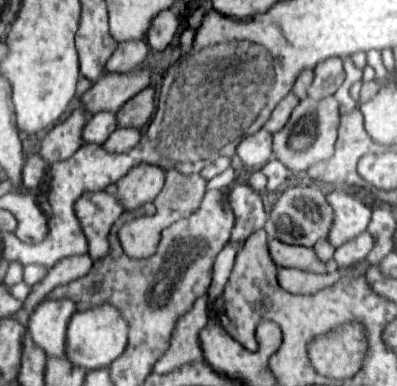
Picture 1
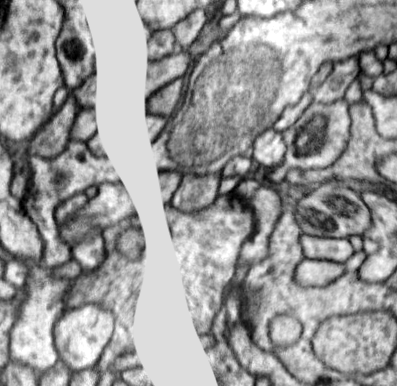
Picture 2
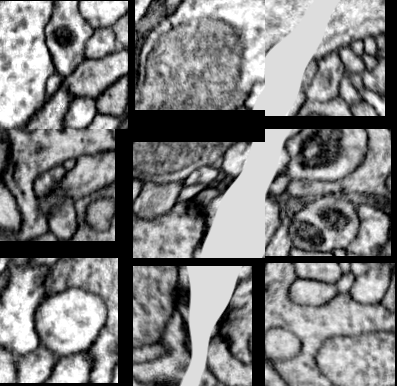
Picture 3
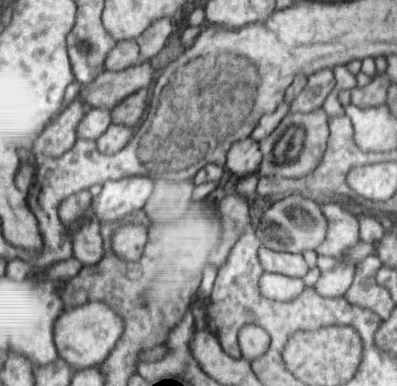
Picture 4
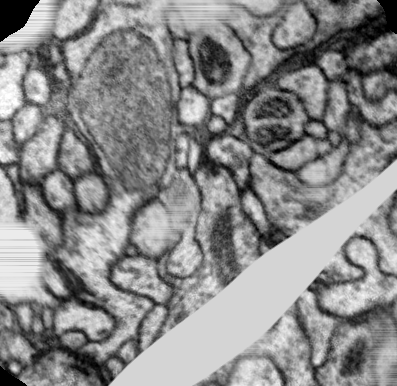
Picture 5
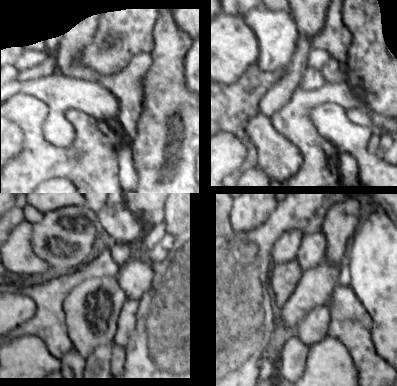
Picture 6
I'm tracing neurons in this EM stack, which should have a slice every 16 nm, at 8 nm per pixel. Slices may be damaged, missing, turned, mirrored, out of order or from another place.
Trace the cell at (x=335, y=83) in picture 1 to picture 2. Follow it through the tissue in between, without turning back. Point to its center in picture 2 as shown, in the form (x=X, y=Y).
(x=344, y=73)

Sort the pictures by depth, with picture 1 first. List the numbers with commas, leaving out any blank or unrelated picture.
1, 5, 6, 4, 3, 2

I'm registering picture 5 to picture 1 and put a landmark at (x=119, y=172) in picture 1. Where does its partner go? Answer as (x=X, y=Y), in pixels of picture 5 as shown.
(x=123, y=230)

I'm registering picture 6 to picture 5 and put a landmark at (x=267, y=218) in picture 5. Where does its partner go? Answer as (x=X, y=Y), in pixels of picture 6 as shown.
(x=119, y=160)

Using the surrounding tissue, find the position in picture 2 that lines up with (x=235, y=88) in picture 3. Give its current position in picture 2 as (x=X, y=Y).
(x=268, y=110)

